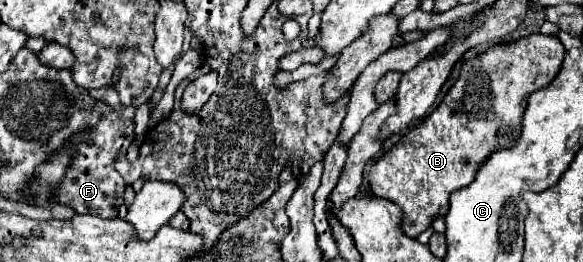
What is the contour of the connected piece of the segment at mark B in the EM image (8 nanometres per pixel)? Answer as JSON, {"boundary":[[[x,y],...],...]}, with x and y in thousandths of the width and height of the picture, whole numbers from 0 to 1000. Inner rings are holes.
{"boundary":[[[918,126],[907,141],[894,141],[890,156],[856,164],[839,179],[832,202],[822,202],[818,218],[791,248],[787,302],[767,347],[753,408],[739,439],[732,439],[715,485],[698,500],[688,523],[688,538],[636,637],[633,706],[640,744],[664,752],[667,767],[688,790],[691,882],[702,905],[715,905],[732,866],[739,866],[739,851],[750,828],[763,828],[770,744],[811,698],[818,637],[825,637],[849,576],[859,576],[887,546],[894,515],[894,454],[904,416],[907,363],[928,332],[938,332],[955,294],[966,225],[969,225],[969,179],[962,172],[962,156],[952,134],[931,134],[931,126]]]}

